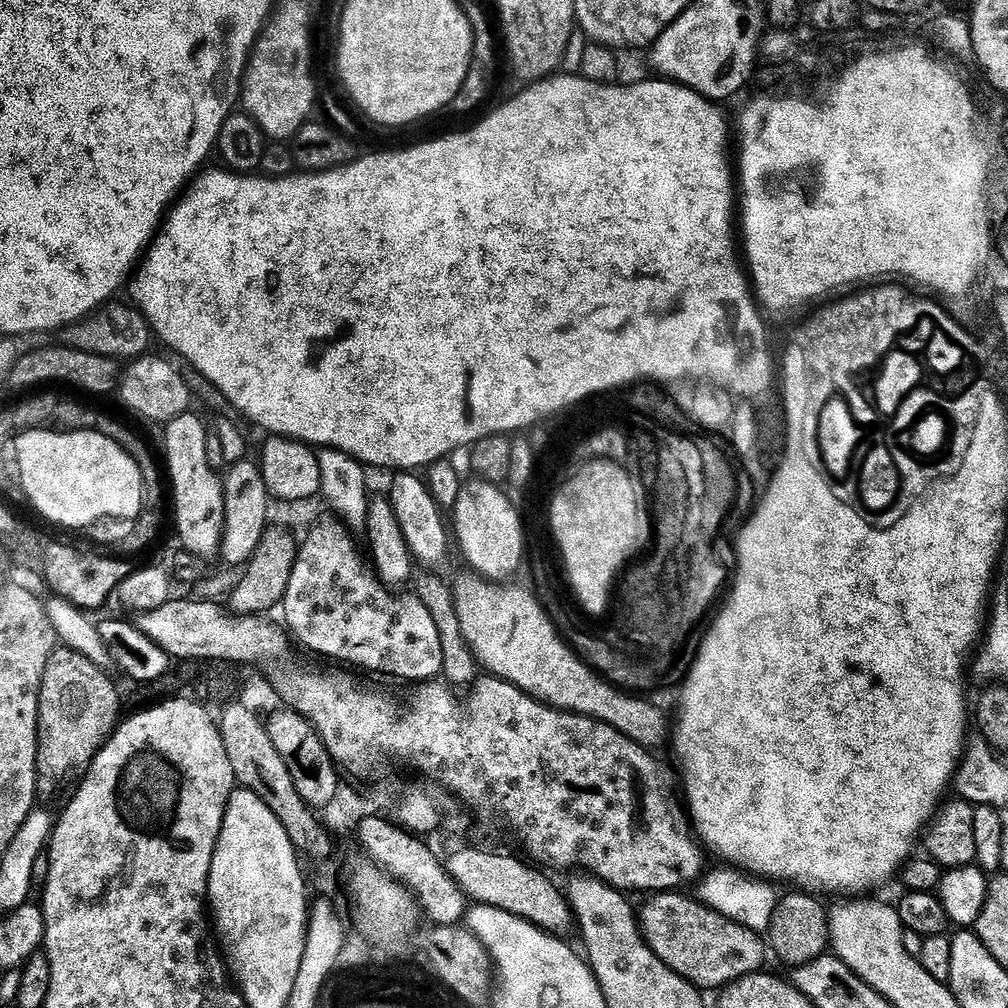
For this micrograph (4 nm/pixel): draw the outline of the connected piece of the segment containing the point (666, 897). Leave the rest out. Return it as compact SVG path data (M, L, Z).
M673 890L663 894L653 895L644 904L644 909L639 909L638 923L644 937L644 943L670 970L674 970L683 980L689 980L701 990L707 988L723 989L734 984L743 976L750 976L761 971L764 964L764 950L766 944L761 933L752 932L739 922L726 918L721 912L715 912L707 903L691 900L688 896L680 896L679 891Z

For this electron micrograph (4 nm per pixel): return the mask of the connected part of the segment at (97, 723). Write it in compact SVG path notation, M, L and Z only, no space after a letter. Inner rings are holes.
M57 646L46 662L40 683L40 717L35 775L40 775L41 793L56 794L61 791L56 782L70 766L83 778L92 760L121 723L120 688L117 681L99 668L97 661L65 646ZM108 686L108 690L106 690Z

